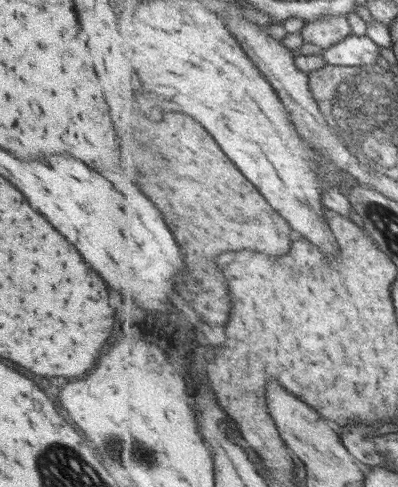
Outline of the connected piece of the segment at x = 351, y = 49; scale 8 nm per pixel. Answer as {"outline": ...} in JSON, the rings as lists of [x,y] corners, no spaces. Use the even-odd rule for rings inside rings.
{"outline":[[[352,35],[329,47],[324,56],[334,66],[377,66],[380,47],[370,36]]]}

